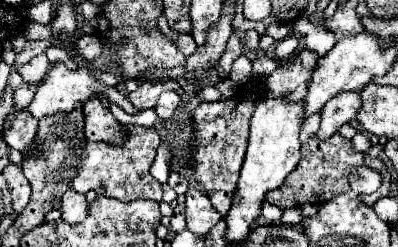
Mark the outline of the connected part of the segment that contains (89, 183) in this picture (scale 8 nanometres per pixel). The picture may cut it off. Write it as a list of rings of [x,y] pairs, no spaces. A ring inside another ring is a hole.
[[[130,126],[128,140],[124,146],[110,146],[104,142],[88,142],[82,156],[80,156],[80,170],[72,178],[72,188],[78,194],[86,194],[94,190],[98,196],[116,198],[122,202],[132,202],[138,198],[150,198],[160,202],[162,200],[162,186],[150,176],[150,166],[156,158],[156,150],[160,144],[160,134],[148,126]]]

